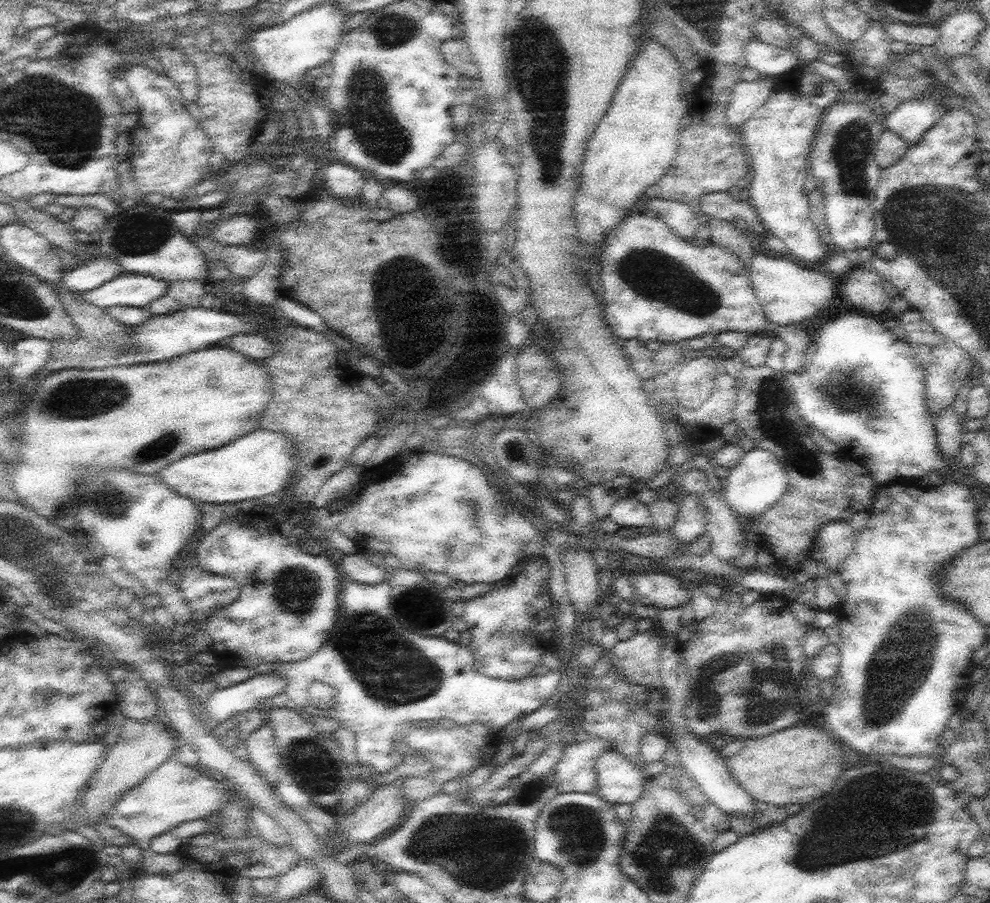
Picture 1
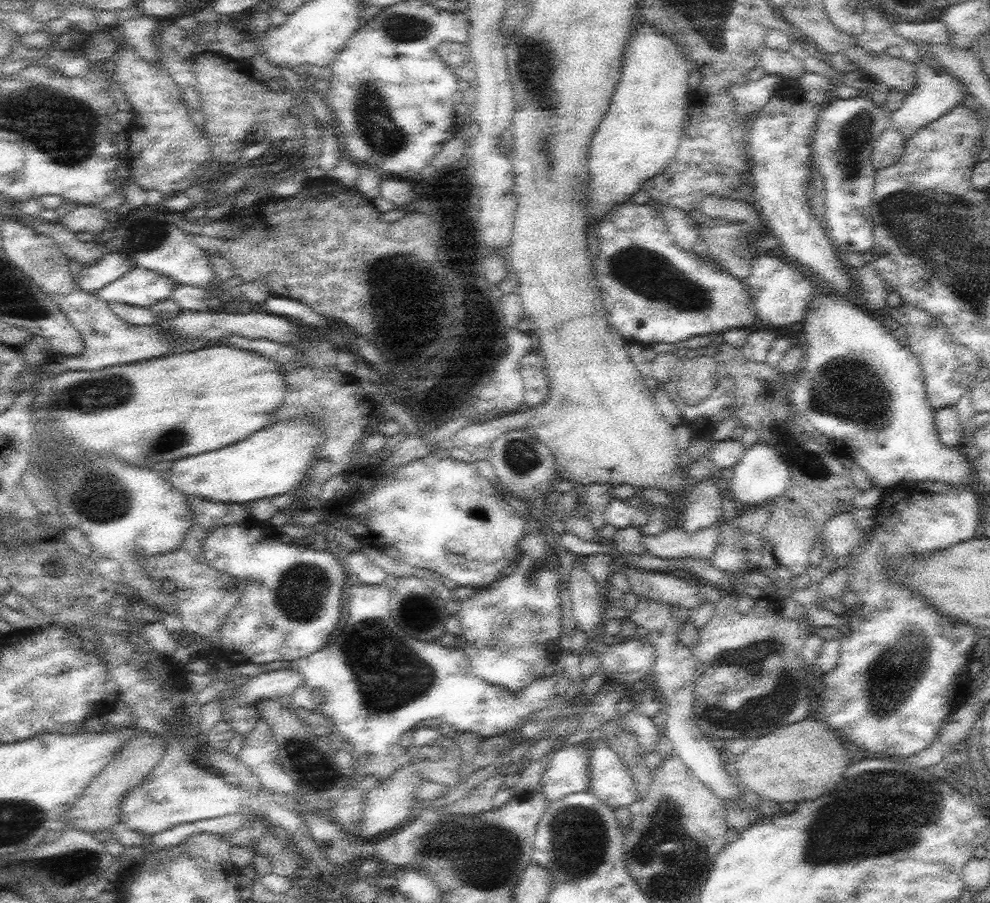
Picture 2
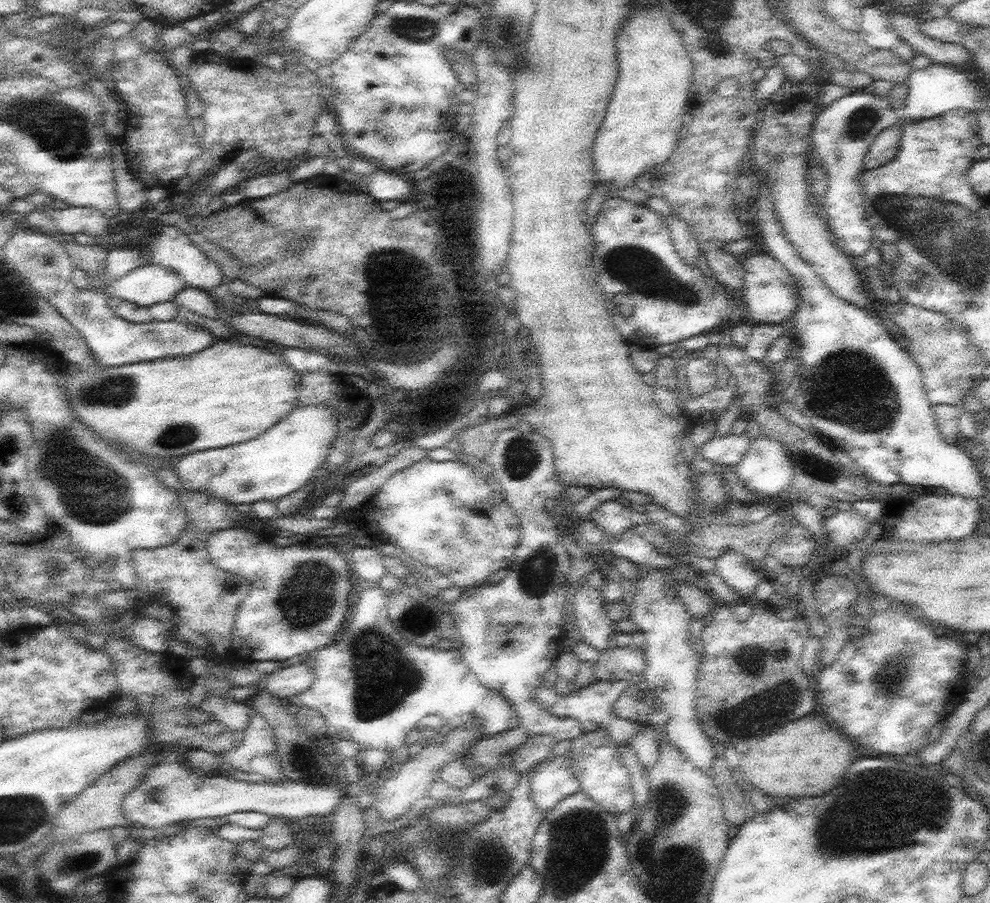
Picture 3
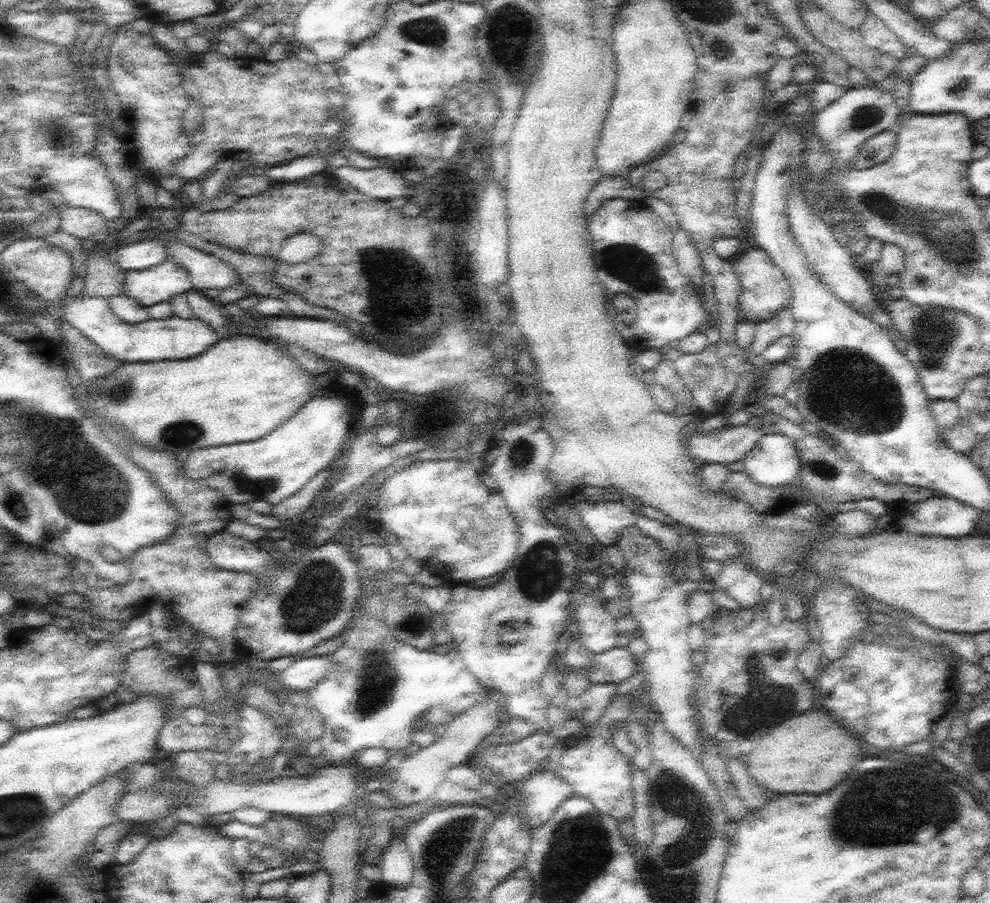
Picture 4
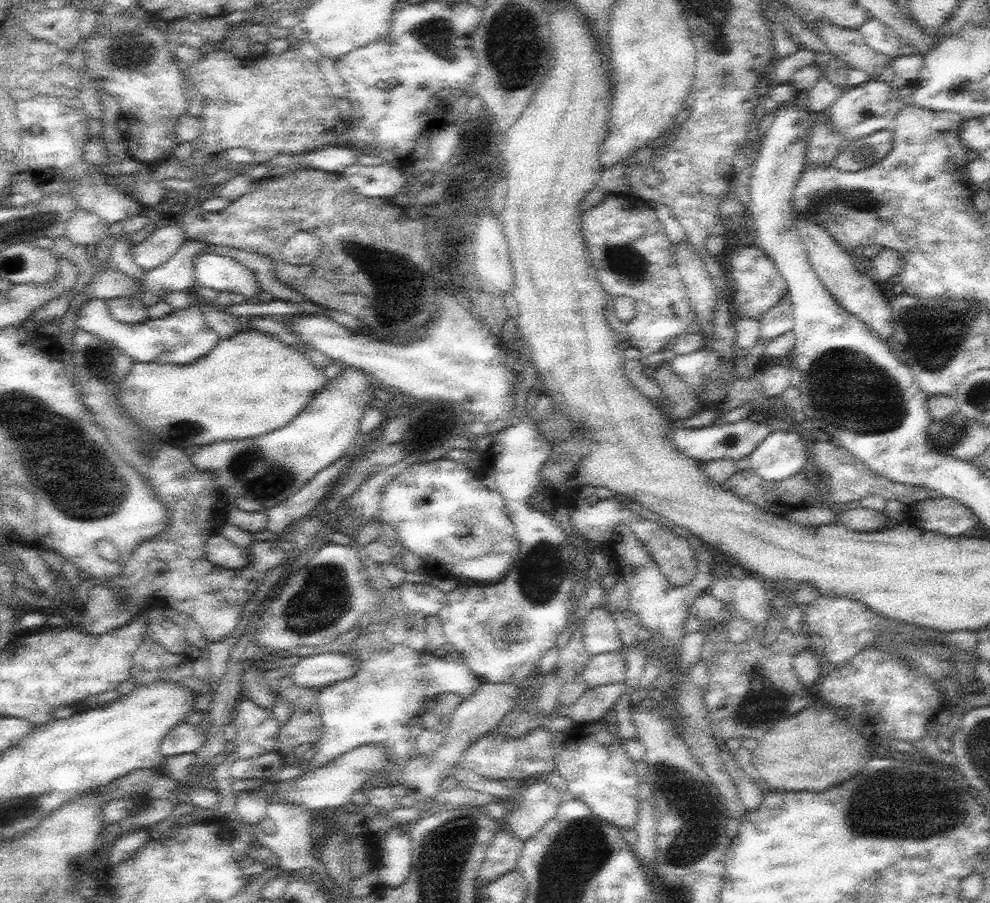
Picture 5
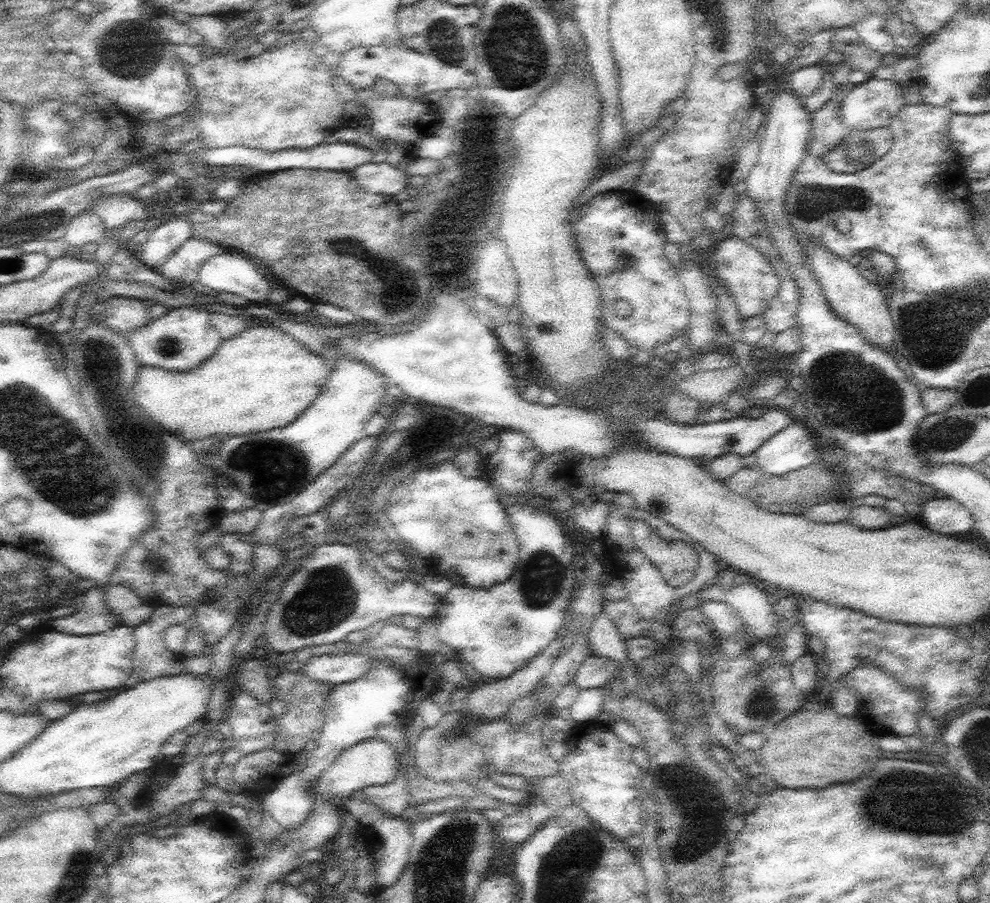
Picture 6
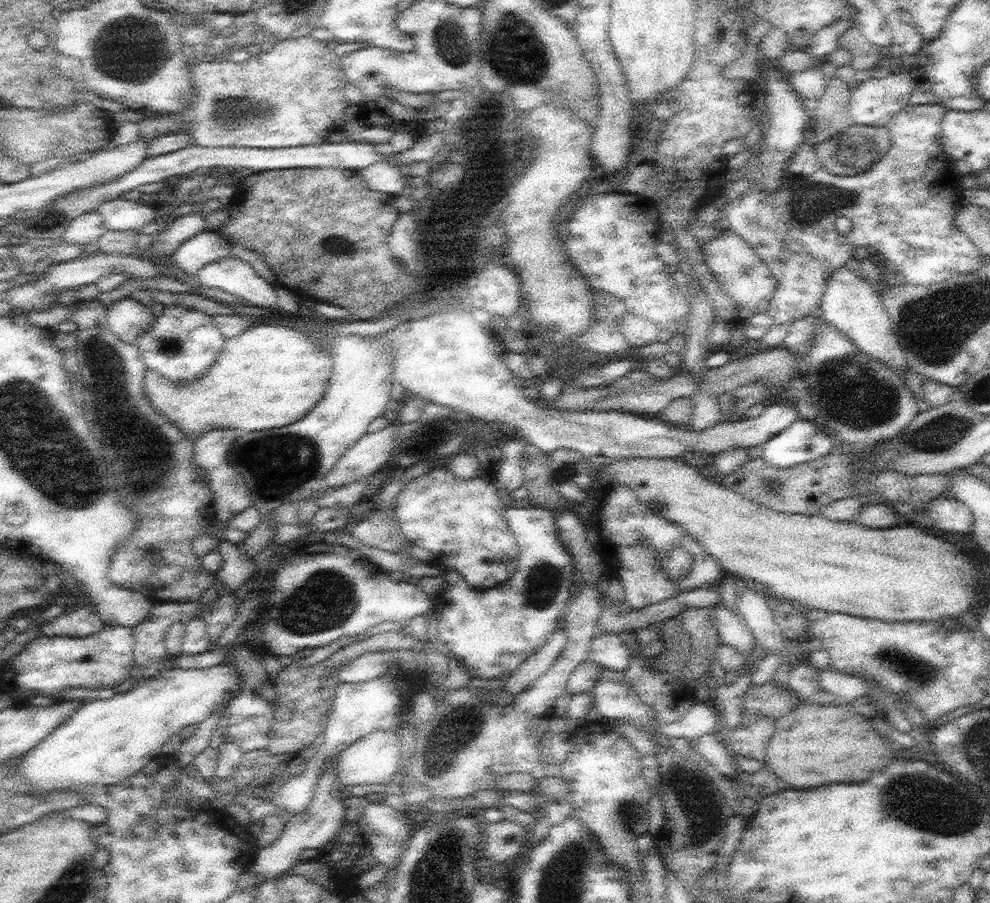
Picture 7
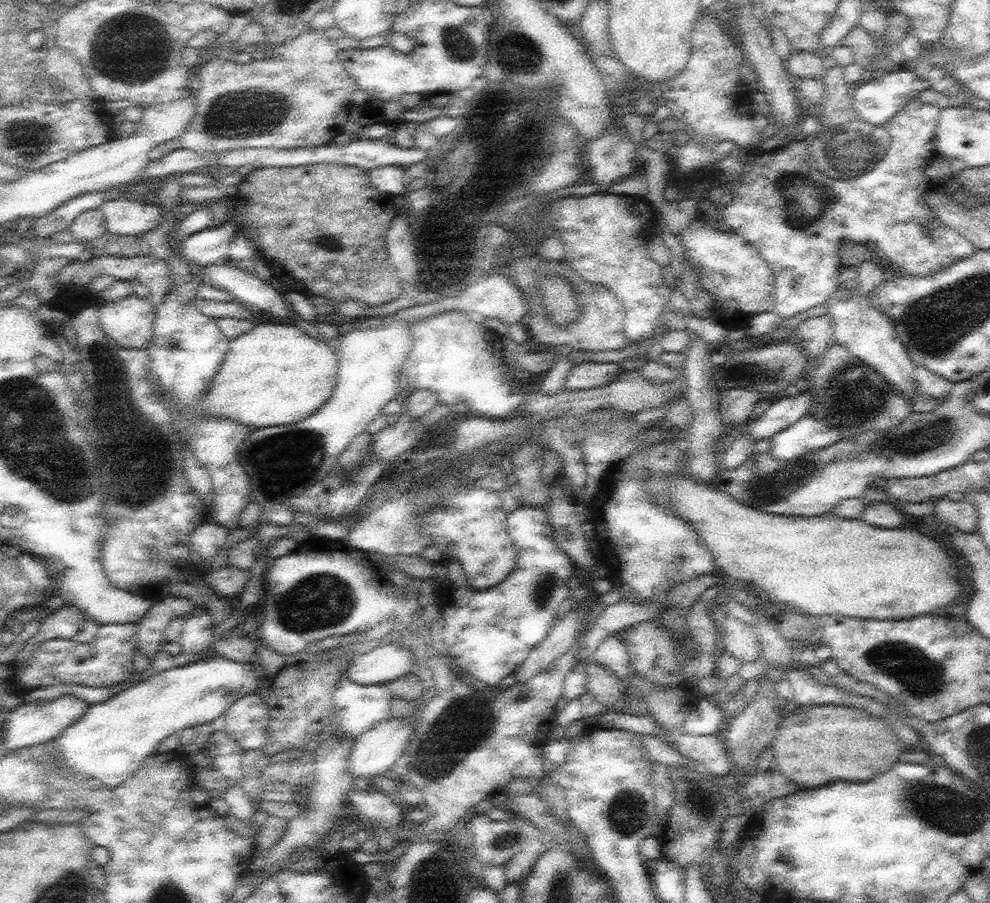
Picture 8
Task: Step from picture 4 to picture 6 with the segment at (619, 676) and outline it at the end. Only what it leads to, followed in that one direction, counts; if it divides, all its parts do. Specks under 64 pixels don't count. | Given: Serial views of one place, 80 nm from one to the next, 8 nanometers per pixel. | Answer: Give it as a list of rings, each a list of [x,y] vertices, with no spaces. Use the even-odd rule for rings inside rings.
[[[592,654],[582,663],[573,682],[580,690],[598,688],[611,681],[619,670],[620,666],[612,659]]]

